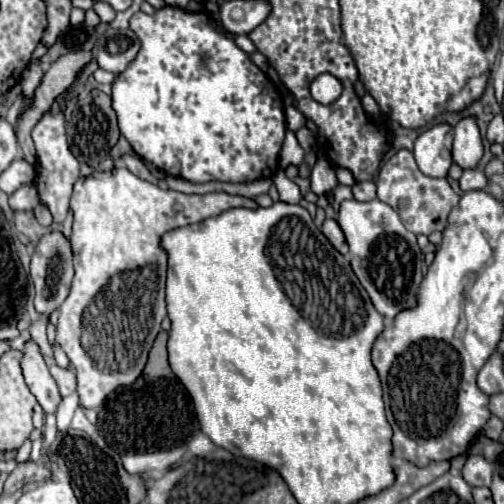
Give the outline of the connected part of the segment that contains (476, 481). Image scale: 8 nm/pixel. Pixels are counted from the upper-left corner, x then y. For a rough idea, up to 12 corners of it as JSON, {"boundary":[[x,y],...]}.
{"boundary":[[468,456],[462,478],[470,486],[490,486],[492,466]]}

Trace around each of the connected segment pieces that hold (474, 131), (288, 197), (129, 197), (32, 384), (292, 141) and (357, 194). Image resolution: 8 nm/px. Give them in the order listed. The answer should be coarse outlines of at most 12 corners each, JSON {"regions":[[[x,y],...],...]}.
{"regions":[[[476,116],[454,126],[454,162],[474,168],[482,158]],[[278,170],[272,180],[280,192],[280,200],[298,204],[300,188]],[[78,178],[56,344],[80,406],[142,372],[172,228],[256,202]],[[26,344],[22,372],[46,414],[62,400],[36,344]],[[292,130],[286,132],[280,168],[300,164],[304,150]],[[356,182],[354,200],[368,202],[376,198],[374,182]]]}

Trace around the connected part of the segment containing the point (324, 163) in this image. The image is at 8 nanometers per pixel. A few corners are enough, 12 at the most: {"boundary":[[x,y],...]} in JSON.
{"boundary":[[318,158],[312,190],[322,196],[338,186],[334,166]]}

